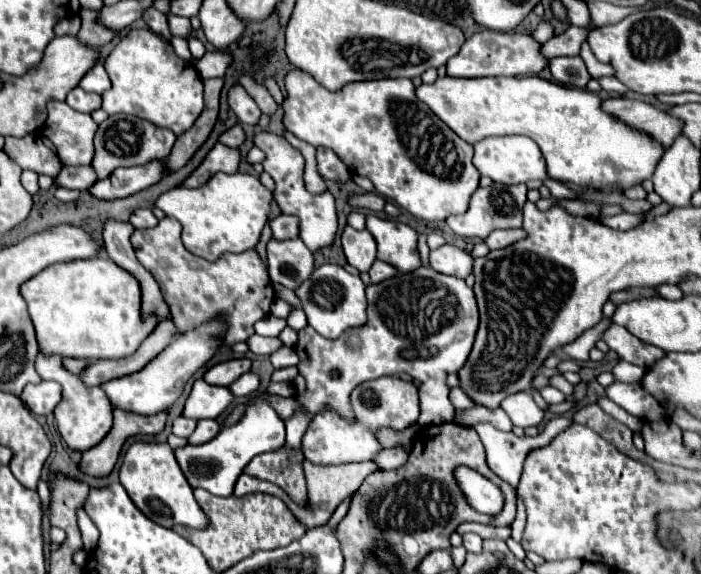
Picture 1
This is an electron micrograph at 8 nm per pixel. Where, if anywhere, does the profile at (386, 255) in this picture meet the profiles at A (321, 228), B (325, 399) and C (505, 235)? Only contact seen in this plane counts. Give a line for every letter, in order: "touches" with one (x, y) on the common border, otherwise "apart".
A: apart
B: touches (409, 271)
C: apart

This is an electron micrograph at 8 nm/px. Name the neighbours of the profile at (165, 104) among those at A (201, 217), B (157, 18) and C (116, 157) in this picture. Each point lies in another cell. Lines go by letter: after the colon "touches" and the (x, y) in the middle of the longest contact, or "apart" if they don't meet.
A: apart
B: touches (158, 34)
C: touches (145, 120)

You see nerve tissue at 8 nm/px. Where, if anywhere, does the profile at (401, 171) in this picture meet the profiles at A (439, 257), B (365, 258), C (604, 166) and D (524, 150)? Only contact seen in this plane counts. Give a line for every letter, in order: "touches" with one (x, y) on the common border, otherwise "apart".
A: apart
B: apart
C: touches (440, 119)
D: touches (473, 162)

